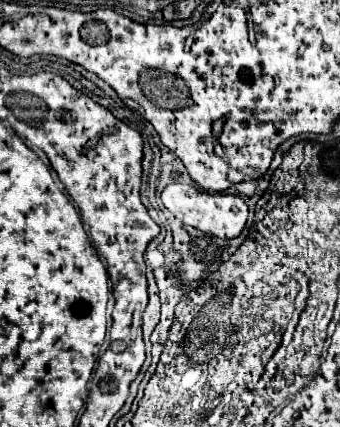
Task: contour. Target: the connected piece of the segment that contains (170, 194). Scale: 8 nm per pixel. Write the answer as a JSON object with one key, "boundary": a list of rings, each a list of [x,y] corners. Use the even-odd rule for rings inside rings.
{"boundary":[[[170,184],[162,192],[164,206],[180,218],[184,224],[194,226],[206,234],[218,236],[218,238],[236,238],[248,218],[248,206],[238,194],[210,194],[200,188],[194,188],[190,184]]]}

